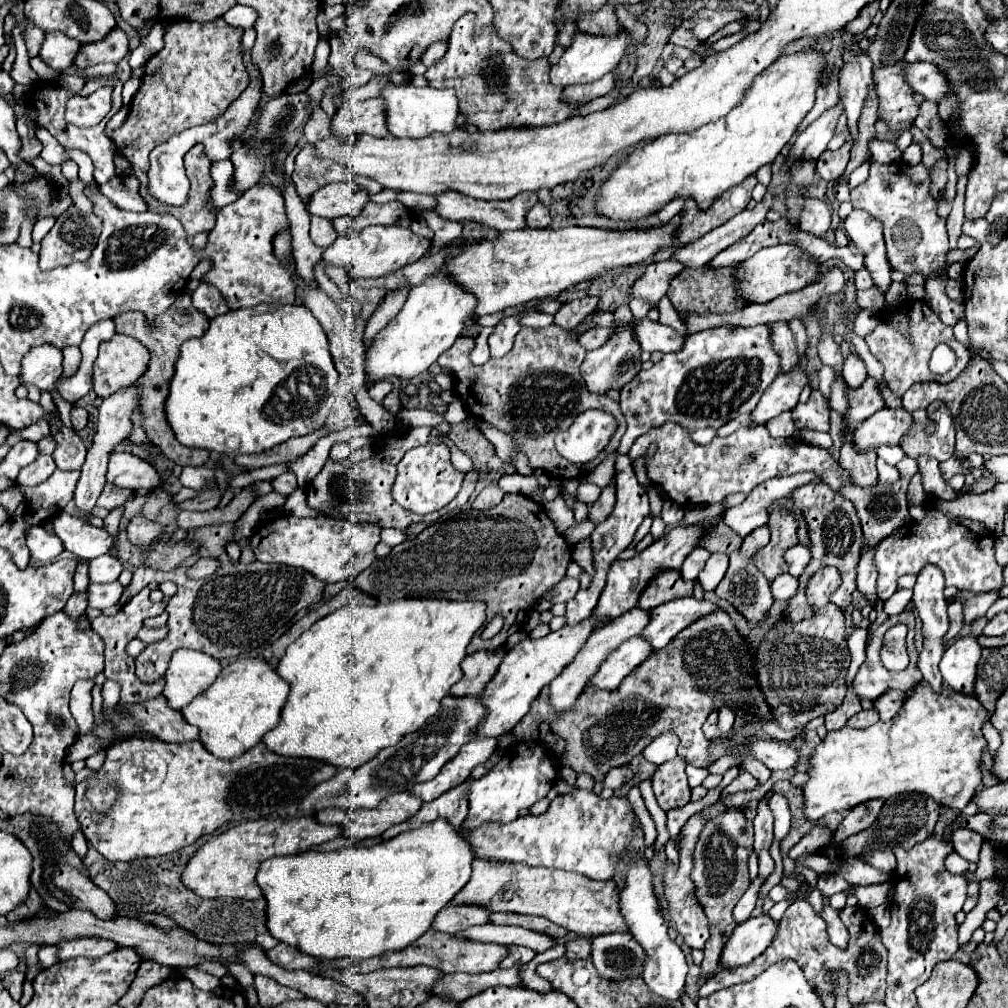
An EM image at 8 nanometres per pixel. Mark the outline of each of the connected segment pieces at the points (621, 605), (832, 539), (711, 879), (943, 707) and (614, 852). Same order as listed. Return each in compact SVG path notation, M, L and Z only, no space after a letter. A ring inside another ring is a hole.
M703 522L697 526L675 526L671 528L665 536L661 536L659 540L655 540L649 548L645 548L643 552L639 552L635 558L629 560L617 560L609 574L607 574L607 586L601 592L599 604L593 610L593 616L599 622L607 622L607 620L615 620L619 616L623 616L625 612L637 608L637 602L641 598L641 592L649 586L649 582L653 578L657 578L657 574L665 572L665 570L679 570L683 560L687 558L687 554L697 548L697 538L701 538L701 530L705 530L705 526L709 526L713 522Z
M823 482L799 486L793 492L793 498L795 498L795 508L801 508L803 516L807 518L809 538L811 538L809 548L811 548L813 560L807 566L805 574L799 578L799 594L795 598L791 598L789 608L785 612L785 618L791 622L805 620L805 618L813 616L813 610L811 610L807 596L805 596L805 588L807 588L807 580L823 566L837 566L837 570L841 574L841 588L833 596L837 596L839 606L845 608L851 600L851 594L855 592L855 574L857 574L857 562L861 556L861 524L859 524L857 512L853 510L853 504L847 498L843 498L841 494L833 494L833 490L829 490Z
M727 808L723 814L707 820L695 844L693 870L689 876L695 884L695 896L703 906L711 926L709 946L705 946L703 950L704 958L701 962L703 972L717 970L717 958L721 956L725 942L729 940L731 932L737 926L737 922L733 920L733 908L739 902L739 898L745 894L751 882L749 870L747 870L747 858L751 850L753 850L753 824L745 820L743 812L737 808Z
M919 684L913 690L913 696L905 700L905 706L897 714L897 718L873 724L865 730L845 726L841 730L827 732L827 736L809 756L809 780L801 786L805 796L805 820L817 822L827 812L847 812L867 800L891 798L895 794L905 792L929 794L943 806L963 810L971 802L977 786L981 784L979 764L983 748L987 746L987 740L981 732L981 724L983 720L987 720L987 716L989 714L975 700L975 696L957 694L949 688L945 688L941 694L935 694L931 686Z
M573 790L559 794L551 802L549 812L541 816L529 814L505 826L485 826L467 834L467 840L475 846L479 858L559 868L591 880L609 880L621 852L627 850L627 842L633 838L633 818L635 814L627 798L611 796L603 800L595 792Z

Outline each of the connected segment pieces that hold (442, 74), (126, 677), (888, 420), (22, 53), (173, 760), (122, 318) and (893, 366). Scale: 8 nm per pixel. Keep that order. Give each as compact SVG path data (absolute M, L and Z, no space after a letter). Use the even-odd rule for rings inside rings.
M465 14L453 26L447 54L425 72L431 88L453 88L457 90L459 110L467 116L479 132L489 132L505 126L543 126L555 124L569 118L569 112L579 108L577 104L559 102L561 88L549 82L549 62L541 58L537 62L525 62L517 58L507 42L497 38L495 26L491 24L485 34L473 38L475 14Z
M143 588L139 594L135 594L125 606L121 606L121 610L115 616L99 616L95 620L91 620L91 628L101 636L101 640L105 642L105 676L109 680L115 680L121 684L121 704L133 704L133 702L145 702L145 698L155 698L161 694L163 690L163 680L155 682L151 686L145 686L143 682L137 682L135 674L133 674L133 658L125 652L127 642L135 638L135 632L139 632L139 628L143 626L143 620L147 620L149 616L159 616L165 610L165 602L151 602L149 600L149 588Z
M883 408L855 428L857 450L879 448L883 444L899 444L901 434L905 434L911 424L913 418L905 408Z
M15 25L13 31L13 38L16 46L16 59L10 73L11 78L16 83L24 84L24 85L34 85L35 82L39 82L41 80L39 76L32 70L30 63L30 58L27 53L26 44L21 36L21 32L17 26Z
M129 738L113 744L107 750L105 764L97 770L97 776L117 784L121 802L107 814L95 812L85 800L89 782L83 780L75 786L75 816L87 842L105 860L131 862L171 854L217 828L267 818L283 808L293 806L297 814L301 794L333 774L337 774L337 768L325 766L325 762L277 758L277 754L269 754L261 744L239 758L219 760L207 754L199 740L165 744L159 740Z
M182 292L173 305L155 319L152 326L147 324L143 314L137 314L137 312L117 314L113 318L113 322L115 322L115 332L117 334L125 334L125 336L131 336L131 338L139 340L149 350L149 354L151 354L151 360L147 364L145 374L137 380L137 386L139 386L139 406L137 406L137 410L143 414L143 430L153 440L153 444L159 446L159 450L169 460L173 460L175 464L179 464L179 466L203 466L207 462L207 458L209 458L209 452L207 450L189 450L189 448L181 446L173 438L173 432L169 430L169 424L165 422L163 406L165 406L165 398L167 398L167 392L169 392L169 380L173 376L175 362L177 362L177 356L179 356L179 346L185 340L189 340L189 338L203 336L205 330L209 328L209 320L205 316L201 316L201 312L193 307L191 295L187 292ZM180 311L184 311L189 316L187 324L177 324L175 322L174 315Z
M923 300L907 302L907 314L911 318L911 340L909 342L905 338L901 338L901 334L897 334L897 330L893 330L893 326L889 326L889 322L885 318L881 318L881 324L865 338L871 354L885 366L885 382L889 384L889 388L899 398L917 382L925 382L925 380L951 382L953 378L957 378L965 370L965 362L969 362L969 358L971 358L971 352L967 350L967 346L963 346L961 342L955 340L953 328L943 324L939 320L939 316L927 306L927 302L923 302ZM937 344L947 344L957 356L955 366L947 374L933 374L927 366L929 358L931 358L931 352Z

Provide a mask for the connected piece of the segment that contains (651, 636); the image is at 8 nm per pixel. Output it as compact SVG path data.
M677 598L673 602L667 602L665 606L657 606L649 610L649 624L639 632L641 638L645 638L651 648L661 650L665 648L685 626L699 620L699 616L709 614L715 610L715 604L709 600L697 600L697 598Z

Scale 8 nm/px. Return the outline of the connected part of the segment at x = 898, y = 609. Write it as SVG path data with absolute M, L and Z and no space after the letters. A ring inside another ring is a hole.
M897 590L893 594L893 598L889 598L889 600L883 602L883 610L889 616L897 616L897 614L901 614L907 608L907 604L911 602L911 598L913 598L913 592L911 590Z

